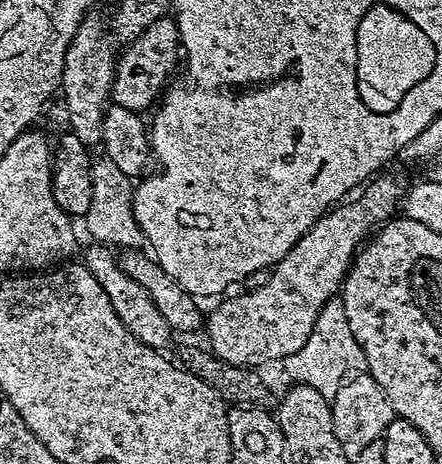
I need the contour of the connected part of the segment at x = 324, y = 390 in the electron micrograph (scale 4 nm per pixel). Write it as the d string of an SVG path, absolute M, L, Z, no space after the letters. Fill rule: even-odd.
M343 300L328 301L326 307L318 315L314 323L314 331L310 331L310 339L290 359L292 365L292 381L297 385L314 387L318 395L329 399L338 395L338 391L349 377L365 368L364 348L354 339L354 331L350 331L350 323L346 319Z

